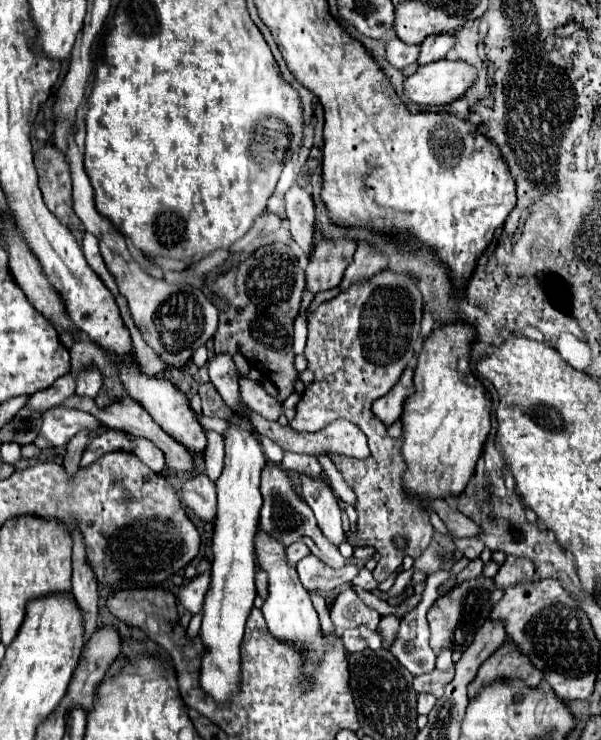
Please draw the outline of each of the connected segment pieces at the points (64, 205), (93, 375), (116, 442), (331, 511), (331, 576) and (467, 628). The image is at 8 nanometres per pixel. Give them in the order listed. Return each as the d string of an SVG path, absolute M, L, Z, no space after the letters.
M46 144L34 154L34 166L38 170L38 184L48 210L70 230L82 230L82 222L72 210L70 168L62 152L54 150L52 144Z
M86 372L86 376L78 376L76 396L80 396L80 398L96 398L100 388L102 388L102 376L98 376L98 372Z
M104 430L102 434L94 436L94 440L90 440L82 460L80 460L80 468L90 466L94 460L98 460L100 456L108 454L108 452L132 452L132 442L130 436L122 430Z
M302 474L302 496L306 504L312 508L322 534L334 546L340 546L344 540L344 528L340 518L342 510L340 510L340 500L334 496L328 484L322 482L320 478L312 480Z
M314 554L302 558L296 570L302 586L308 592L318 592L322 596L328 596L342 584L350 583L358 574L358 568L354 564L348 563L342 569L335 570L322 564L322 560L316 558Z
M474 578L468 582L462 582L454 586L450 592L440 596L432 608L428 610L428 624L430 624L430 646L438 654L442 650L450 652L464 652L470 642L474 640L476 630L486 622L486 616L490 614L492 606L504 596L502 590L494 586L494 580L490 578Z

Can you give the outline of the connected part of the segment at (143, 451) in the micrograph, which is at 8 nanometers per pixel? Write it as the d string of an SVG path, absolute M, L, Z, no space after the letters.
M134 438L134 442L136 442L136 448L134 448L134 452L136 452L136 456L148 466L148 468L152 468L154 472L162 472L162 468L164 468L164 454L162 454L162 450L158 448L158 446L154 446L150 440L146 440L146 438Z

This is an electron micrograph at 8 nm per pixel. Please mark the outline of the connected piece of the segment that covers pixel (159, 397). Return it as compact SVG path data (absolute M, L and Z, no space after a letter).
M132 362L126 364L126 370L122 370L120 380L122 380L126 392L130 394L130 398L138 400L150 412L150 416L156 420L156 424L162 426L174 440L178 440L190 452L204 452L206 434L204 434L202 426L198 424L198 420L190 408L190 402L184 398L184 394L170 380L156 380L156 378L142 376Z

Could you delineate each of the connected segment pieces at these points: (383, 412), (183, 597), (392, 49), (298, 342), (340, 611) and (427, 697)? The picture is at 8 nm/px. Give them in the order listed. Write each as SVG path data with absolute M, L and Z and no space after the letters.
M406 368L406 372L402 374L402 378L398 380L398 384L382 398L378 398L372 404L372 412L378 420L382 420L386 426L392 426L400 416L402 416L402 406L404 400L412 394L414 384L412 384L412 368Z
M206 570L204 574L196 576L194 580L186 582L184 586L180 586L180 590L178 590L178 602L192 616L198 614L202 610L202 600L204 600L204 594L206 594L208 586L210 586L210 572Z
M392 38L386 42L386 60L394 66L394 68L404 68L412 62L416 62L416 56L418 56L418 46L410 46L410 44L404 44L402 40L398 38Z
M306 310L300 312L300 316L296 318L296 334L294 334L294 352L302 354L304 346L306 346Z
M346 588L334 602L330 610L332 622L338 630L356 628L358 624L370 624L370 628L378 626L376 610L368 608L352 588Z
M420 694L416 710L418 710L418 714L428 714L434 704L436 704L436 698L432 694Z

